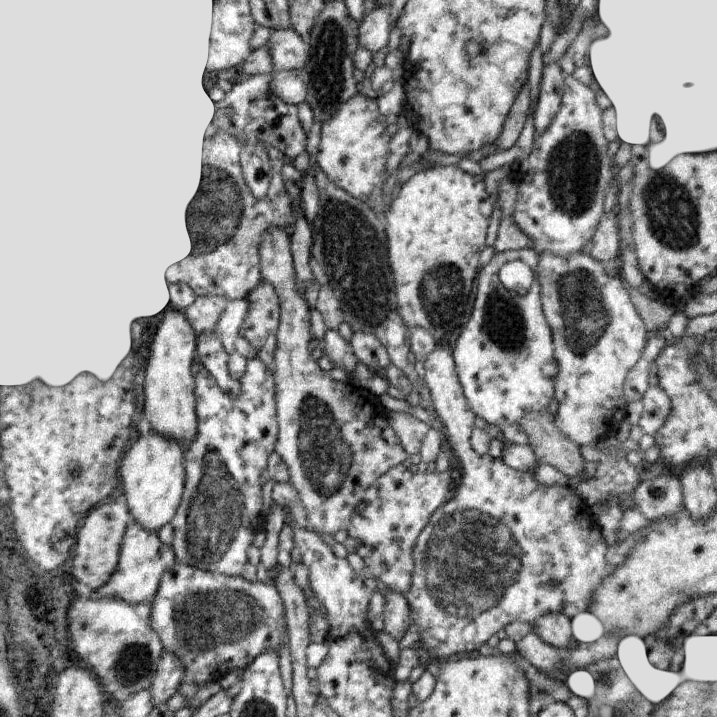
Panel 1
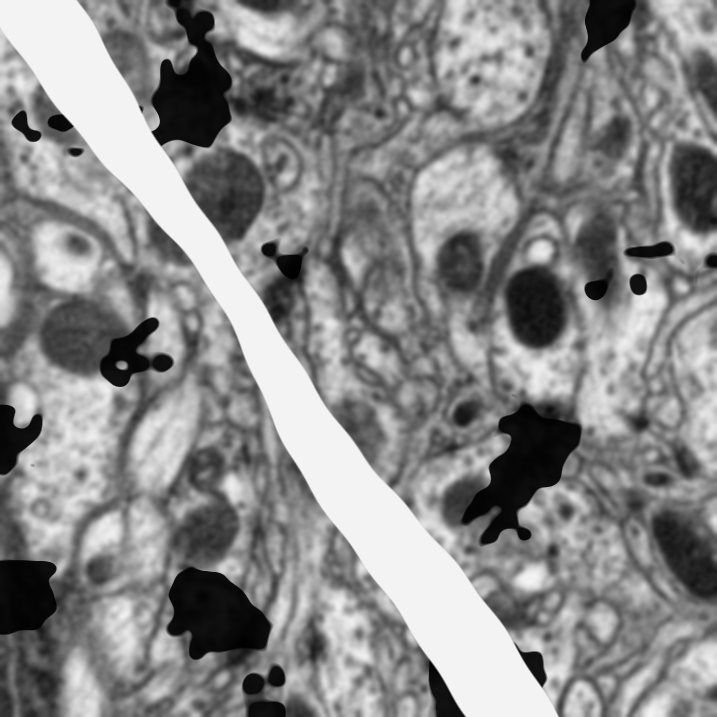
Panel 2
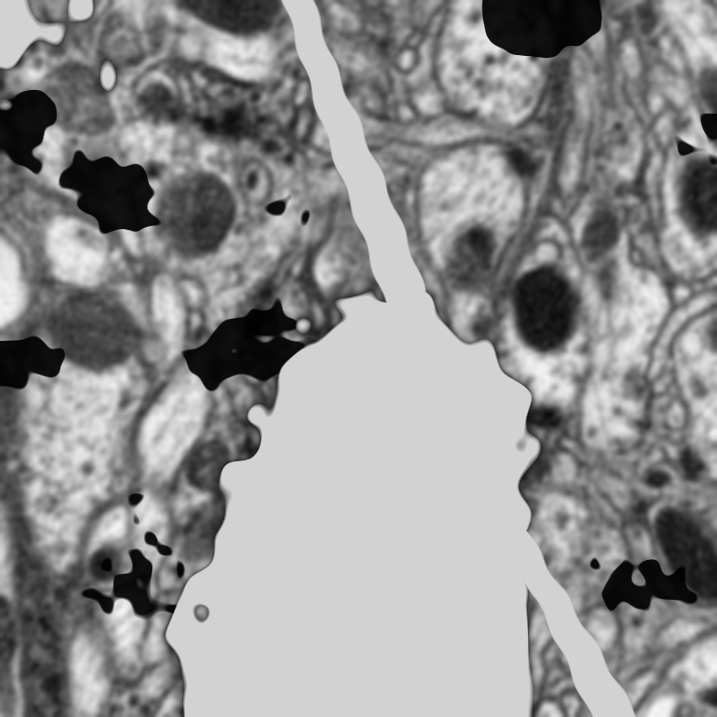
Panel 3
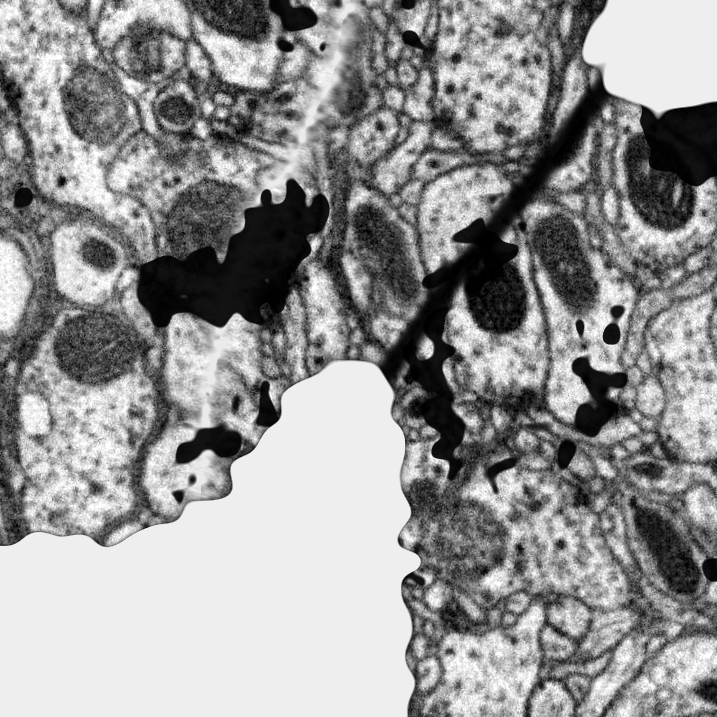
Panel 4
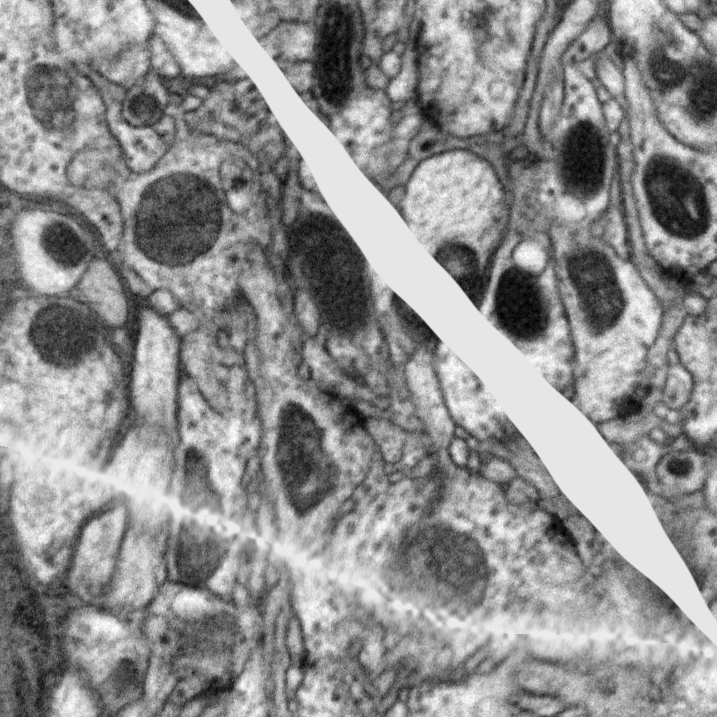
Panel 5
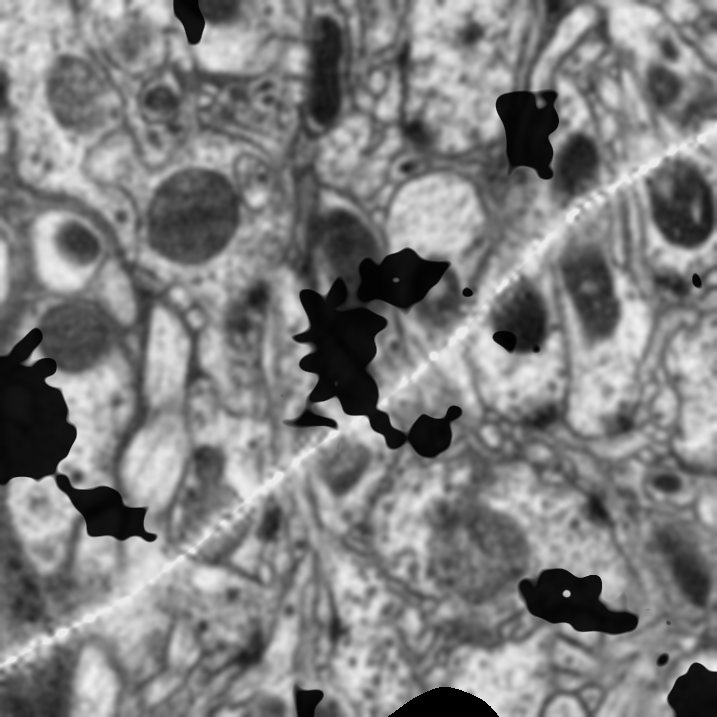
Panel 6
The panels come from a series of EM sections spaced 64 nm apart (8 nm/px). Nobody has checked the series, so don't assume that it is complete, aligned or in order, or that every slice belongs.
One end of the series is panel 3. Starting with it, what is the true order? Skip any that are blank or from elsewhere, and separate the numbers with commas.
3, 2, 4, 6, 5, 1

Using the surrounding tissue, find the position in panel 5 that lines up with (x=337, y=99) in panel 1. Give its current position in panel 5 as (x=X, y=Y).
(x=342, y=87)

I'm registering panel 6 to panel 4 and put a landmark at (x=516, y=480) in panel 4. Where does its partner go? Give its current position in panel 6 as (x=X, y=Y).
(x=535, y=495)

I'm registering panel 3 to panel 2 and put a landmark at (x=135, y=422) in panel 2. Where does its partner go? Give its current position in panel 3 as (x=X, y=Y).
(x=140, y=416)

